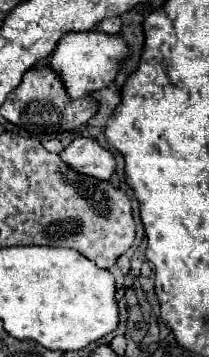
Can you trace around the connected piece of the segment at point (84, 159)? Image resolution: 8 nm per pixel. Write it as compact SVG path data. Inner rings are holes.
M76 137L62 153L60 157L72 165L72 169L92 175L96 179L110 179L116 169L114 155L104 149L96 139L92 137Z

